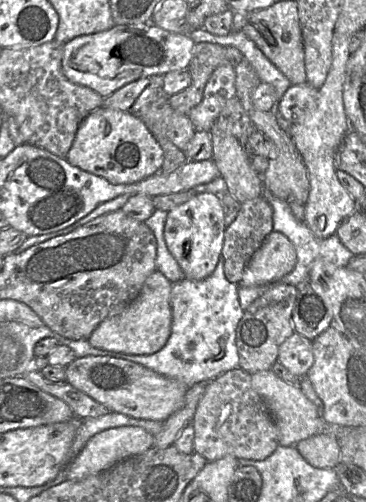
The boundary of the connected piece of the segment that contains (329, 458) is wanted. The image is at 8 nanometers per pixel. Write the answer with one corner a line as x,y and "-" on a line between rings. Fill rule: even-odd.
332,431
313,435
295,445
300,455
315,468
334,469
341,461
337,437

